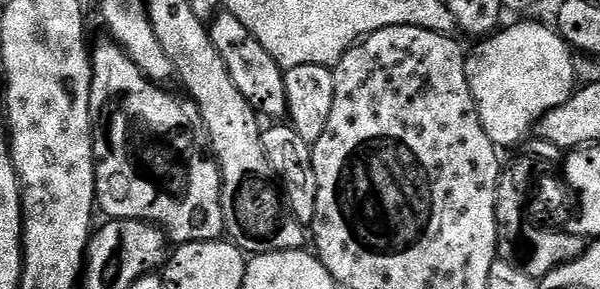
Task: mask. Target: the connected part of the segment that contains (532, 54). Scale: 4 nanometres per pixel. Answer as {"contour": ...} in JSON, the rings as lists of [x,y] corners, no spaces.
{"contour":[[[515,24],[505,28],[480,39],[476,43],[479,45],[472,52],[470,49],[467,56],[469,90],[475,99],[481,126],[485,126],[485,134],[489,134],[499,150],[522,145],[535,123],[549,110],[564,104],[577,87],[576,57],[554,27]]]}

